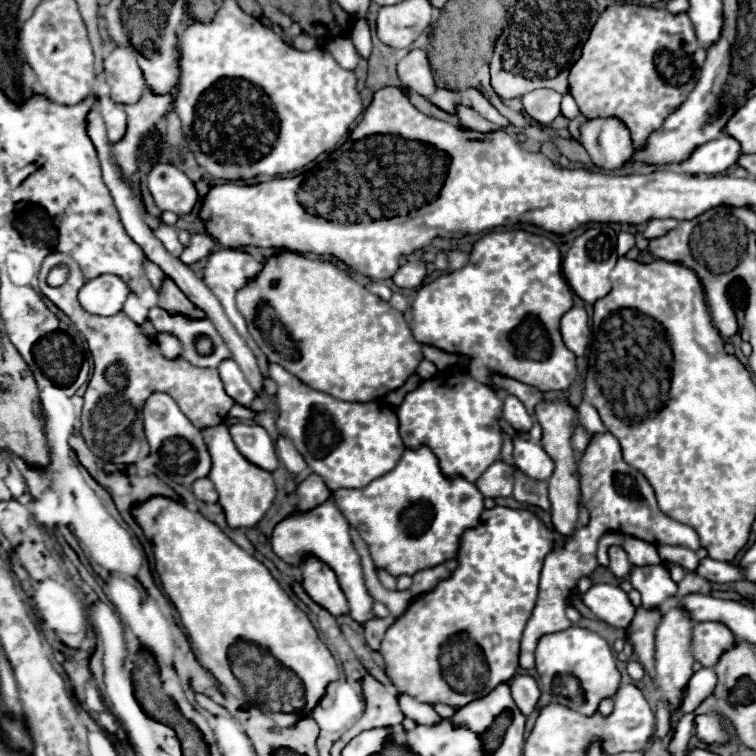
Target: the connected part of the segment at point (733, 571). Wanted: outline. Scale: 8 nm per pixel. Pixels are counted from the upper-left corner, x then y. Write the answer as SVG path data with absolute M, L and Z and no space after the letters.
M703 558L695 572L699 572L699 576L703 576L705 580L711 580L711 582L735 582L735 580L743 578L739 564L719 562L713 558Z

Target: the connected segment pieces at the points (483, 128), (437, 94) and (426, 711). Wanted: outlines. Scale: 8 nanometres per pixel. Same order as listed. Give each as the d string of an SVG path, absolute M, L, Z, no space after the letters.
M465 106L457 108L457 116L463 120L465 128L469 128L469 130L477 130L477 132L495 132L495 130L499 130L497 124L481 118L475 110L469 110Z
M441 88L435 90L431 96L425 96L425 98L447 114L455 114L455 108L461 104L461 94L459 92L447 92L447 90L441 90Z
M399 694L399 708L409 720L417 724L435 724L441 720L439 714L435 714L435 710L429 704L419 702L409 694Z

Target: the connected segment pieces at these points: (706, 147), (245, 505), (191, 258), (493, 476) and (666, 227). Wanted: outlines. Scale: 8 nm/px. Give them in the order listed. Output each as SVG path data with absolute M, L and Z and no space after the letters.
M719 136L701 144L685 158L679 168L685 174L721 174L739 160L739 142L731 136Z
M217 424L211 428L203 430L203 438L205 444L209 448L211 454L211 472L209 472L209 480L215 484L215 490L219 494L219 504L227 516L227 524L231 528L251 528L255 526L265 512L269 510L273 498L275 498L275 482L273 476L251 464L249 460L245 460L239 450L235 448L229 428L225 424Z
M193 234L191 236L191 244L183 250L183 254L179 256L179 260L183 264L193 264L193 262L209 256L211 250L213 250L213 246L215 246L215 240L209 234Z
M501 460L491 464L483 476L475 482L479 492L485 498L499 498L499 496L511 496L513 490L513 468Z
M651 220L645 224L643 228L643 234L645 238L659 238L659 236L665 236L669 230L673 230L677 226L675 220Z

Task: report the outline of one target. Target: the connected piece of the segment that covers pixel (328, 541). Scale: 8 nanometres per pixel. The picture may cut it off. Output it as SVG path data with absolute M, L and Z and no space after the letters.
M333 498L325 500L323 504L311 508L311 510L297 510L291 516L283 518L275 528L273 528L273 536L271 536L271 548L273 552L289 566L299 566L305 558L315 556L317 560L325 562L337 576L337 582L343 590L343 594L347 596L349 602L349 616L357 622L357 624L365 624L367 620L375 618L373 614L373 598L365 588L365 580L363 580L363 572L361 572L361 560L359 554L351 542L351 534L349 534L349 524L345 520L345 516L339 512L337 504L333 502Z

